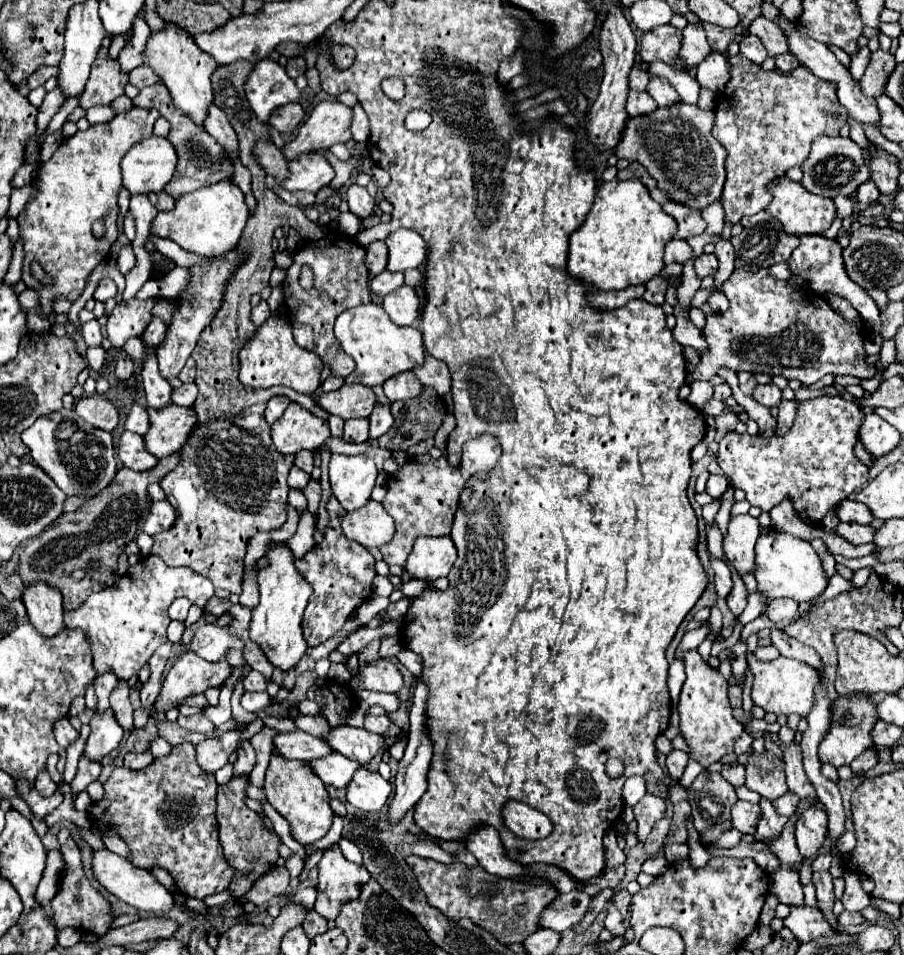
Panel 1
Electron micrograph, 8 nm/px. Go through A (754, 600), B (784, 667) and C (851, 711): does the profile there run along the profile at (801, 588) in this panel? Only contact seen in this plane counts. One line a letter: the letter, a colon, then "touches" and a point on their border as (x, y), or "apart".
A: touches (762, 594)
B: apart
C: apart

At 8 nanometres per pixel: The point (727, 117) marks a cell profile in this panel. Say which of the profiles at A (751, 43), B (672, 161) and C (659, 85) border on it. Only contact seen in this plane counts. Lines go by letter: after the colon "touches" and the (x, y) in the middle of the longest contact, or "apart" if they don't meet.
A: touches (749, 59)
B: touches (723, 148)
C: apart

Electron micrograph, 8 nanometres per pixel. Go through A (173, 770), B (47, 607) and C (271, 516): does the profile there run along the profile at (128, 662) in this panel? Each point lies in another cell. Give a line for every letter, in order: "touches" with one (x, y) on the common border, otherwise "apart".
A: apart
B: touches (62, 619)
C: touches (186, 567)

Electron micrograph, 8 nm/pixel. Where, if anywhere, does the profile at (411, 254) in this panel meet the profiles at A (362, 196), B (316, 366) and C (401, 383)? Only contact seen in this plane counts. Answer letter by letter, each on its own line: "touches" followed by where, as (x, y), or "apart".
A: apart
B: apart
C: apart

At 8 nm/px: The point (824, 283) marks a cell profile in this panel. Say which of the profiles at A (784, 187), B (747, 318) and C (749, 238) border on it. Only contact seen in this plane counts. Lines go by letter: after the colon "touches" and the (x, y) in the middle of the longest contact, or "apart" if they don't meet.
A: touches (811, 234)
B: touches (813, 290)
C: touches (794, 249)

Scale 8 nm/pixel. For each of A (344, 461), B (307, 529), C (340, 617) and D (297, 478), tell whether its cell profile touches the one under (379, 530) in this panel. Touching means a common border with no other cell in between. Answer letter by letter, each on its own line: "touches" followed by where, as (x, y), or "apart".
A: touches (359, 507)
B: apart
C: touches (347, 537)
D: apart

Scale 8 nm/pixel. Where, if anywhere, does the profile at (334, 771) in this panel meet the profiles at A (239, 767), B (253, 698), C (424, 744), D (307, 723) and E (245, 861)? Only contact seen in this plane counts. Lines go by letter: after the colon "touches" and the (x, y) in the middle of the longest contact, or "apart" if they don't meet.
A: apart
B: apart
C: apart
D: apart
E: apart

